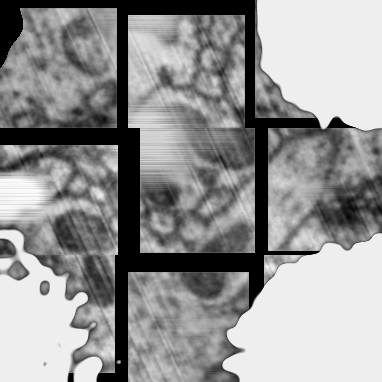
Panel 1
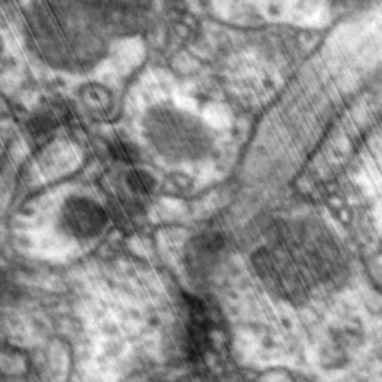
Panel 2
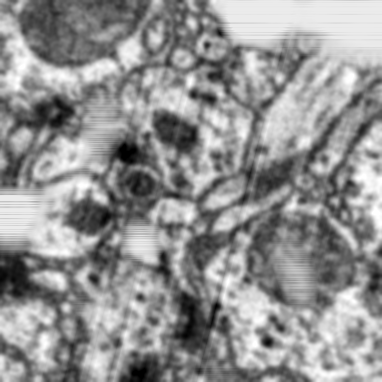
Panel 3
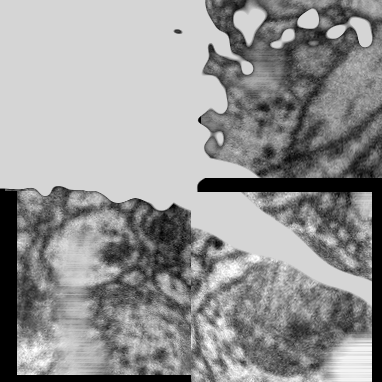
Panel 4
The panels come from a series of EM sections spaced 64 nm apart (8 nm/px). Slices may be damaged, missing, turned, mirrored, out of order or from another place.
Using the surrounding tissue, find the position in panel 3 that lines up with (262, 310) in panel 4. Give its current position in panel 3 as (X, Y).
(271, 250)

